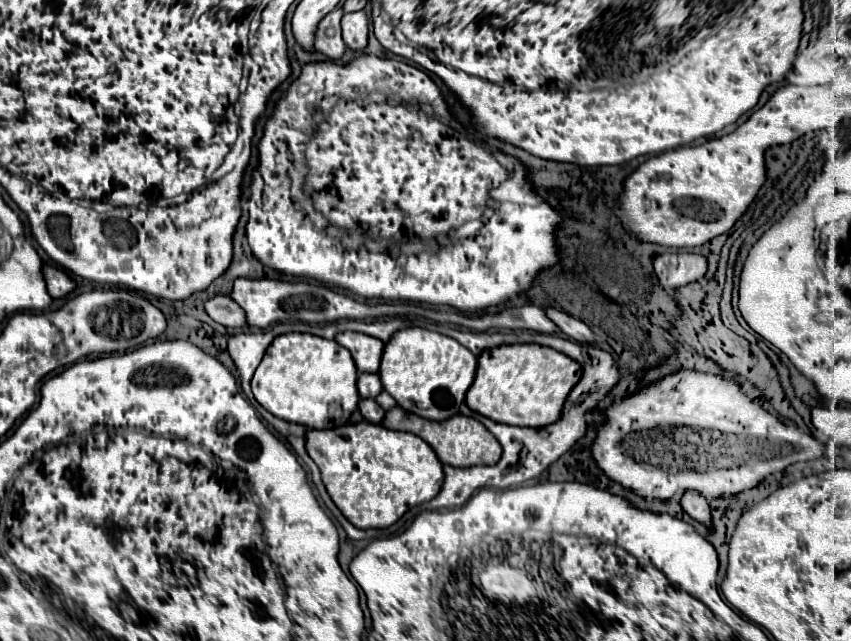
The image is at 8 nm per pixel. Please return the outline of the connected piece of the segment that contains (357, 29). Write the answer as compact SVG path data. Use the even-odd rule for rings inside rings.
M354 11L342 17L342 37L344 37L344 43L354 51L360 51L366 47L368 17L364 11Z

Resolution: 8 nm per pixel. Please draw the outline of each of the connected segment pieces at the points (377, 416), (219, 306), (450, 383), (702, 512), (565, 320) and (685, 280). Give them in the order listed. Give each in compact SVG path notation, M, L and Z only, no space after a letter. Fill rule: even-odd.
M362 399L360 405L358 405L362 417L370 423L382 423L382 417L384 417L384 409L374 401L374 399Z
M218 295L206 301L206 313L224 327L246 327L248 325L244 309L240 309L240 305L228 295Z
M412 327L398 331L386 343L378 375L384 391L388 391L402 409L430 421L446 421L458 415L466 391L474 383L476 363L478 359L452 337Z
M688 489L682 499L680 499L680 505L682 509L696 521L704 523L710 527L710 507L708 507L708 501L700 495L700 493L694 493L692 489Z
M546 309L546 315L568 335L568 337L572 337L572 339L576 339L576 341L580 341L580 343L596 343L596 335L592 333L592 329L586 325L586 323L582 323L582 321L578 321L578 319L574 319L574 317L570 317L570 315L566 315L566 313L560 313L560 311L556 311L556 309Z
M666 253L656 257L654 271L664 289L678 289L702 279L708 271L708 259L700 253Z

